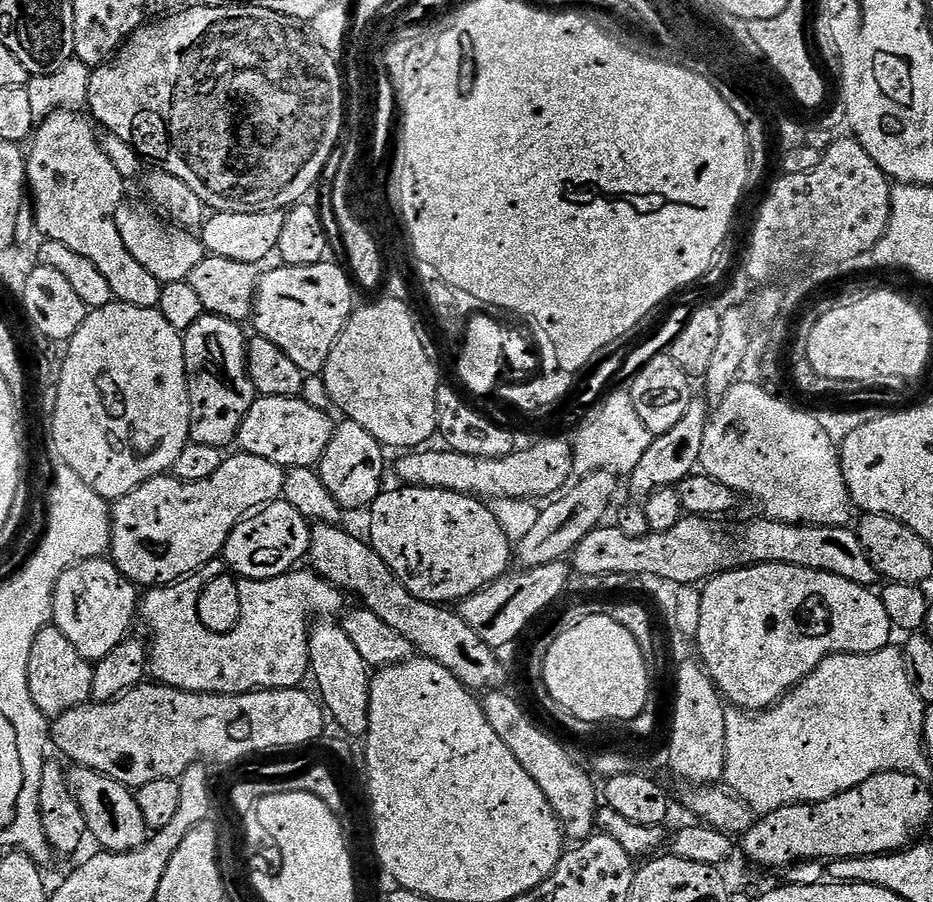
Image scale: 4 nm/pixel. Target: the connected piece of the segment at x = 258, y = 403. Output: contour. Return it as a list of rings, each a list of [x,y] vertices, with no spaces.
[[[260,396],[250,406],[246,418],[240,427],[238,437],[241,453],[266,458],[266,462],[274,462],[285,470],[290,468],[310,468],[322,458],[326,446],[330,446],[330,438],[334,431],[334,420],[322,409],[314,409],[306,401],[295,396]]]

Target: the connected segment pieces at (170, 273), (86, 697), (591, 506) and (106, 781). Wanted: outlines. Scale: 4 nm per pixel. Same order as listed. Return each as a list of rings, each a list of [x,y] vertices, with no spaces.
[[[126,198],[114,213],[114,222],[118,226],[118,234],[122,234],[122,242],[126,242],[126,250],[130,250],[135,260],[141,266],[146,266],[146,270],[150,270],[161,285],[187,280],[194,266],[198,266],[206,255],[203,239],[195,231],[169,222],[159,211],[141,200]]]
[[[51,626],[43,628],[34,638],[34,646],[30,646],[28,685],[31,707],[36,707],[47,718],[55,718],[92,700],[93,661],[82,658],[82,654],[78,654],[78,650],[74,650],[74,646],[62,635],[62,630]]]
[[[608,470],[589,472],[583,478],[580,478],[580,481],[577,479],[563,495],[553,499],[549,503],[553,503],[549,508],[541,507],[534,527],[527,532],[526,538],[515,541],[515,563],[521,569],[527,570],[546,566],[555,560],[564,560],[571,557],[572,552],[578,546],[578,542],[582,542],[582,538],[586,538],[586,534],[590,534],[590,530],[601,527],[603,520],[600,519],[607,514],[608,507],[610,507],[609,512],[613,507],[612,495],[616,492],[615,479],[617,480],[617,477]]]
[[[72,766],[67,769],[68,783],[72,785],[72,794],[84,815],[84,821],[88,827],[87,835],[92,836],[100,843],[99,847],[105,852],[129,852],[135,848],[141,848],[150,835],[146,826],[146,820],[142,818],[142,810],[138,807],[136,793],[128,785],[118,782],[109,776],[103,776],[101,772],[95,772],[89,768]]]

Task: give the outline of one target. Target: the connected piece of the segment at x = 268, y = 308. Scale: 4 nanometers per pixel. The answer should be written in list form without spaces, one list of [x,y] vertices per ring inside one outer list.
[[[325,262],[314,266],[279,266],[259,277],[254,305],[255,335],[266,338],[306,374],[323,373],[330,350],[354,311],[353,281],[343,267]]]

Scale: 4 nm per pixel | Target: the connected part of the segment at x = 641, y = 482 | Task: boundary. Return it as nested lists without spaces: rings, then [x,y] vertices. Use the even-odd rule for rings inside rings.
[[[693,395],[690,407],[686,409],[686,415],[677,422],[666,434],[658,434],[652,437],[646,454],[642,454],[638,466],[630,473],[633,480],[632,492],[636,498],[646,498],[659,488],[670,488],[680,484],[686,477],[697,471],[700,455],[702,454],[702,442],[706,439],[706,426],[710,415],[710,405],[703,395]]]

